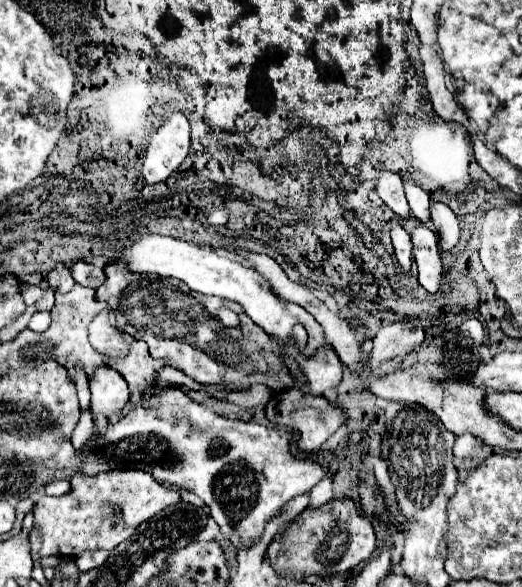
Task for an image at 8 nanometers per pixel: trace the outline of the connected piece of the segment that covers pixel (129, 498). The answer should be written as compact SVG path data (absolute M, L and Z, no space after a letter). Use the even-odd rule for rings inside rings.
M109 470L99 472L97 476L79 472L69 482L71 490L67 494L59 498L43 496L35 504L35 526L43 538L41 558L75 558L85 550L113 550L117 544L127 540L141 522L181 500L177 492L163 488L149 472L143 470ZM117 510L121 512L119 516L115 516Z

